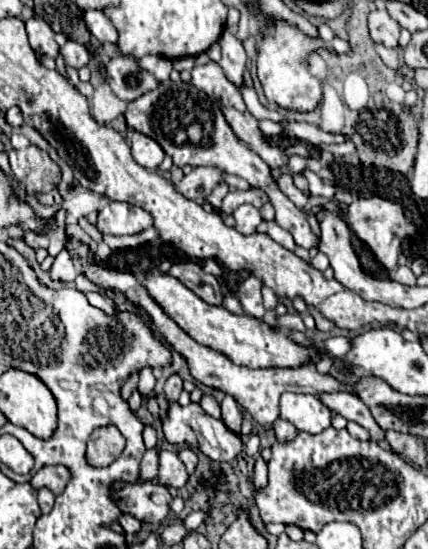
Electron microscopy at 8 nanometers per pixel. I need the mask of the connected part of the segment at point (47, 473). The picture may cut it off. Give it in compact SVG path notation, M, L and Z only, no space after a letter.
M54 465L54 467L44 467L44 469L40 469L40 471L32 477L30 485L32 485L34 489L48 487L54 495L60 495L60 493L64 491L64 487L68 485L68 481L70 481L70 469L66 469L64 465Z

